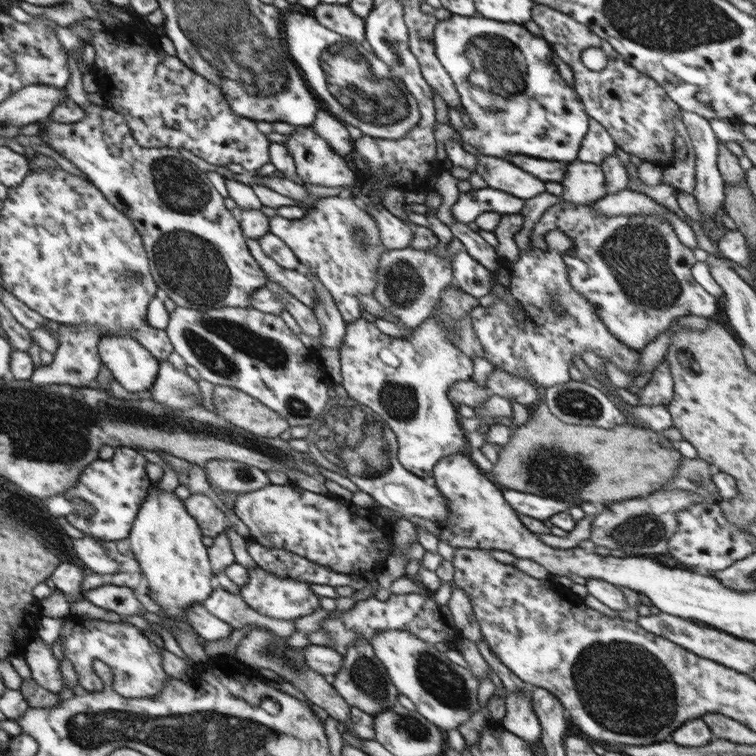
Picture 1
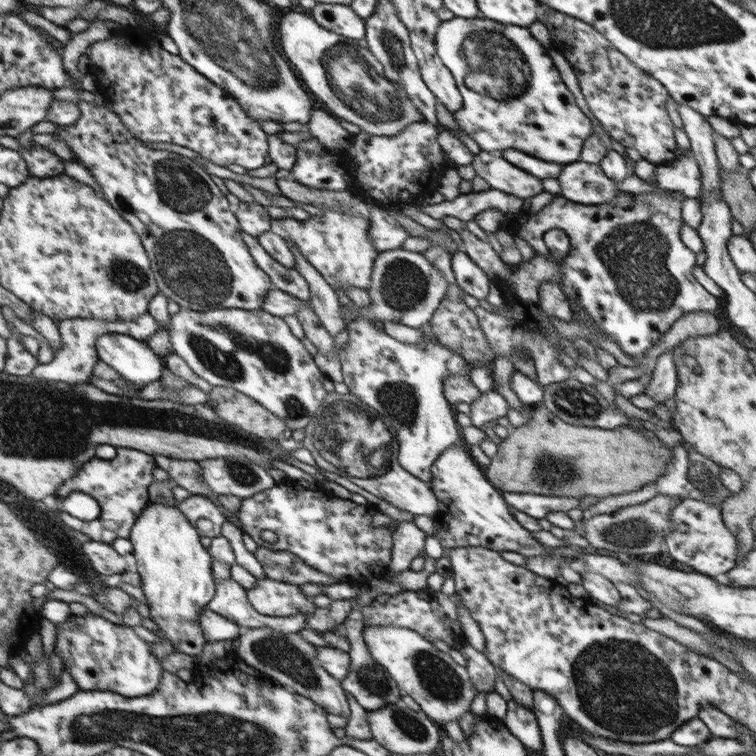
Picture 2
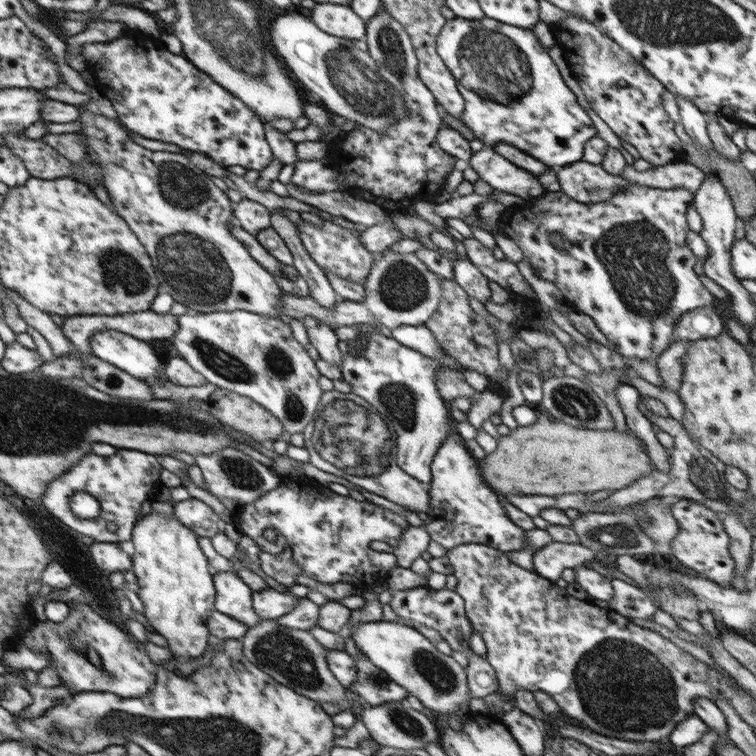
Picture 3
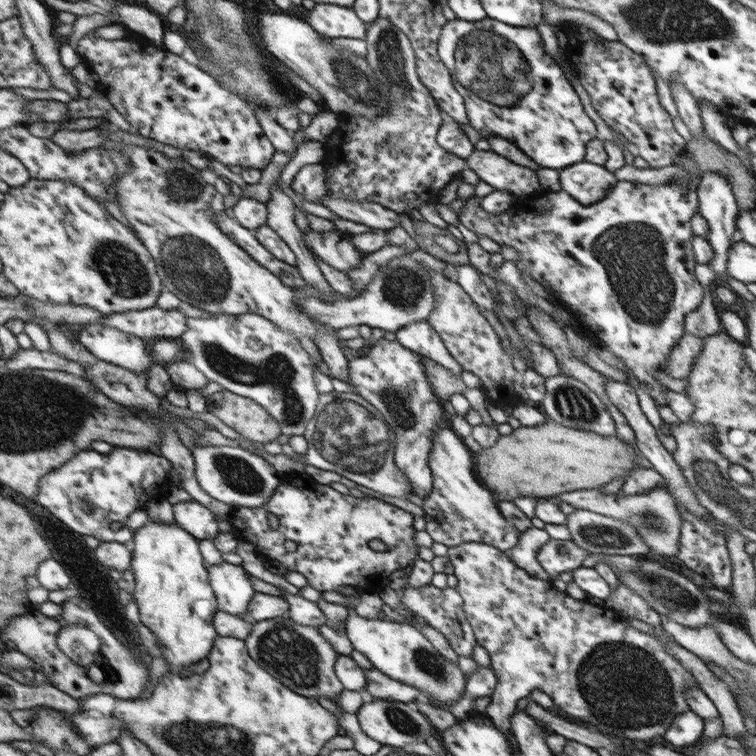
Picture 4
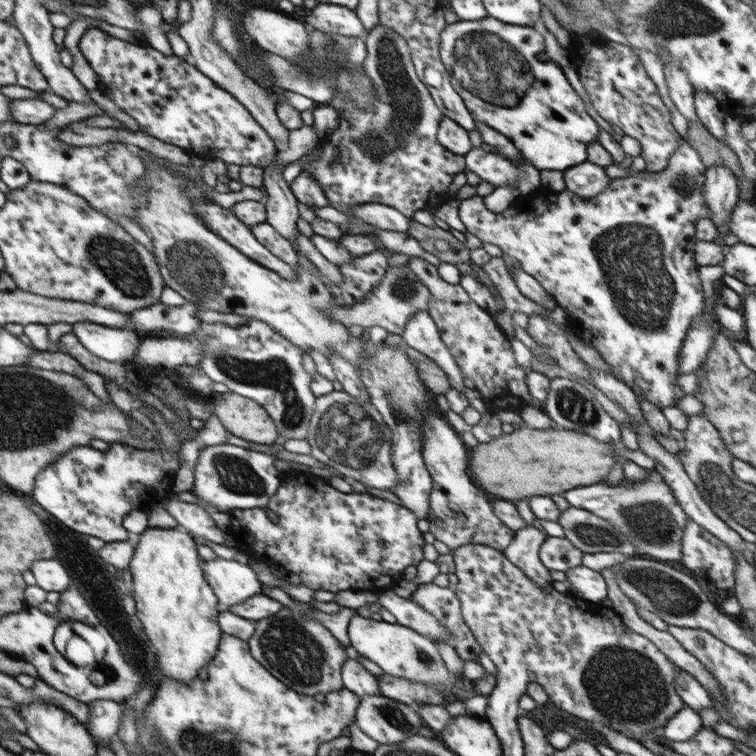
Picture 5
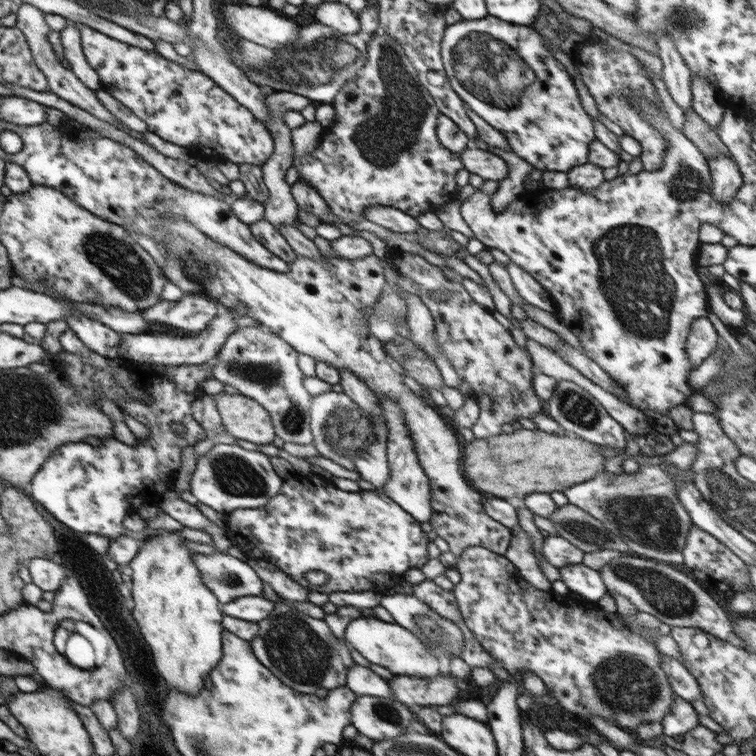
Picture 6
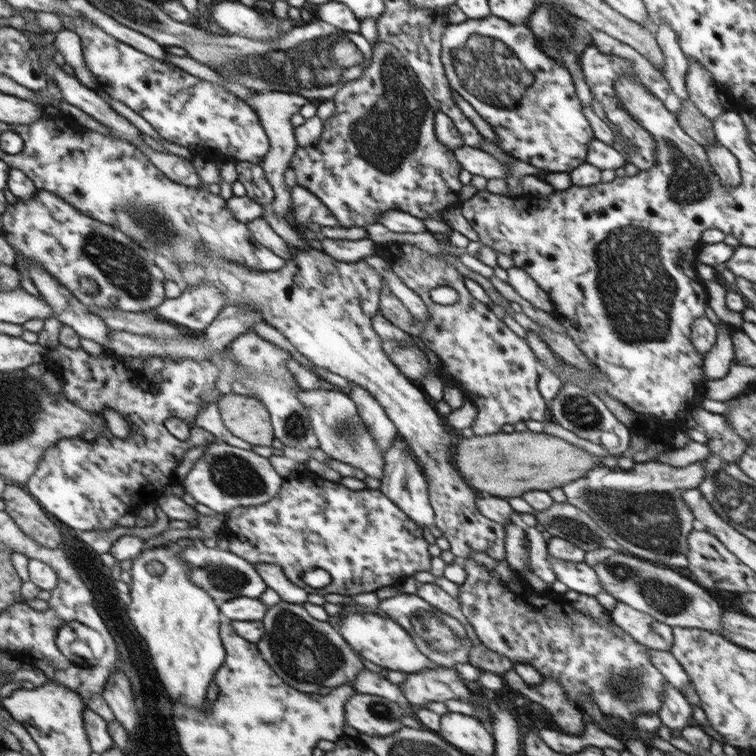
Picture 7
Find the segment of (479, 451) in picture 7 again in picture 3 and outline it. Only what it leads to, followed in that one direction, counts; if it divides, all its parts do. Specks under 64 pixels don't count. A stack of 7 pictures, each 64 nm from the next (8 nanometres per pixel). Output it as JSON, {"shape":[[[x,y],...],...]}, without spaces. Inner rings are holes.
{"shape":[[[542,408],[537,409],[537,420],[530,426],[518,426],[510,436],[502,436],[494,454],[488,454],[484,461],[478,462],[484,480],[494,490],[504,494],[542,494],[560,496],[574,492],[600,492],[600,490],[620,490],[630,486],[638,478],[657,471],[651,457],[641,446],[640,440],[630,432],[614,430],[589,430],[575,428],[557,420]]]}

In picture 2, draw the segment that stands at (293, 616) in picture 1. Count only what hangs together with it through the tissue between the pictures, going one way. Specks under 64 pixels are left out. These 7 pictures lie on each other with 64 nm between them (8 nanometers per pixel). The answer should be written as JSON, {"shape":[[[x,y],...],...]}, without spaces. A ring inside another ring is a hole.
{"shape":[[[261,573],[256,587],[246,589],[246,596],[254,610],[266,616],[294,616],[317,609],[312,597],[304,595],[299,585],[276,581]]]}

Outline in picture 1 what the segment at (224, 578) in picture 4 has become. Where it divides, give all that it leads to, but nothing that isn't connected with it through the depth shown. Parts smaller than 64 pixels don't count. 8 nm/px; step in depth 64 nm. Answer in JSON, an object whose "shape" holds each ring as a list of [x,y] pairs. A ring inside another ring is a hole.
{"shape":[[[219,586],[214,587],[208,599],[201,602],[206,610],[214,616],[228,622],[234,629],[248,629],[266,627],[272,632],[290,637],[294,633],[296,620],[276,620],[252,610],[244,598],[238,594],[230,594]]]}

